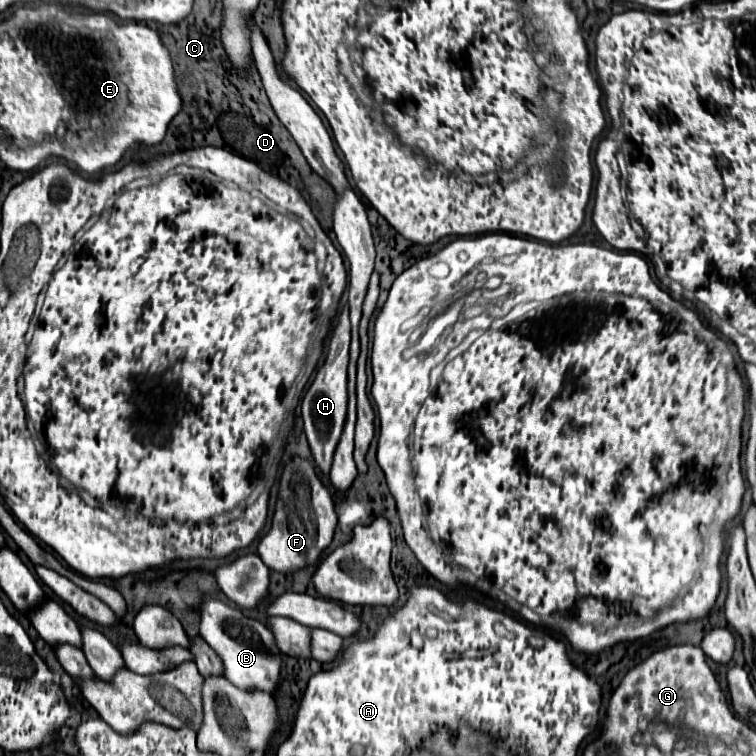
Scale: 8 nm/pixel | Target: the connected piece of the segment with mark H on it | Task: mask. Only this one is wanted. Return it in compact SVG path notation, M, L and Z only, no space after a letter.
M342 307L338 313L338 323L330 335L328 351L324 363L318 367L316 377L312 385L308 387L304 399L302 399L302 419L304 419L304 431L314 455L314 461L322 473L330 471L332 465L332 453L338 445L338 439L342 435L344 419L346 419L346 367L348 367L348 347L350 347L350 321L348 321L348 307Z

